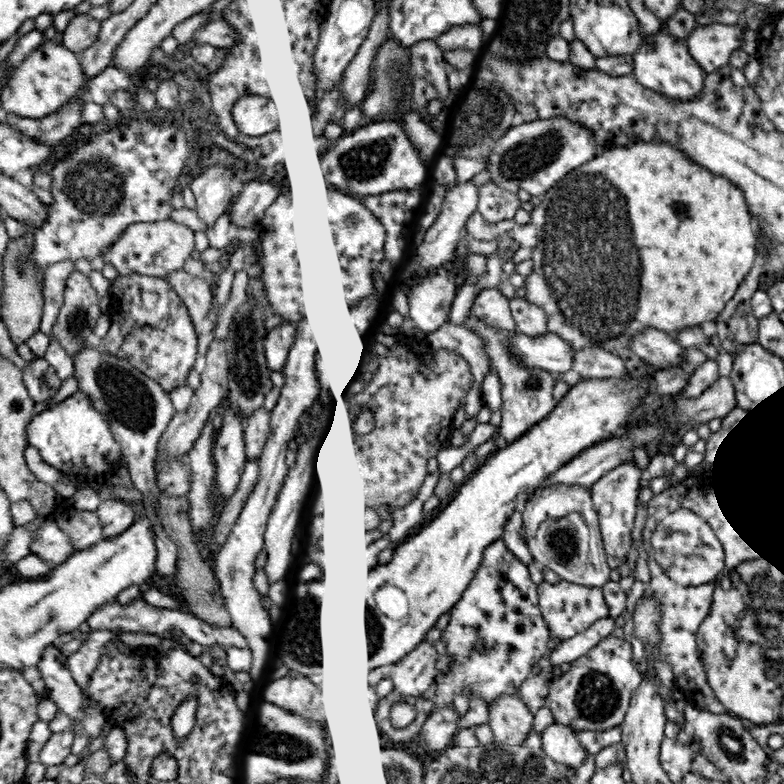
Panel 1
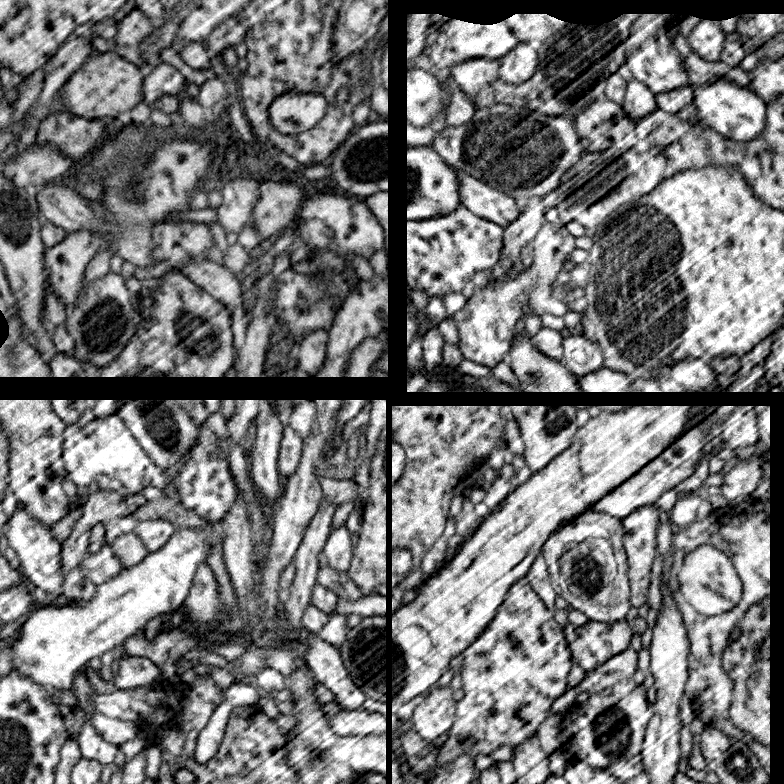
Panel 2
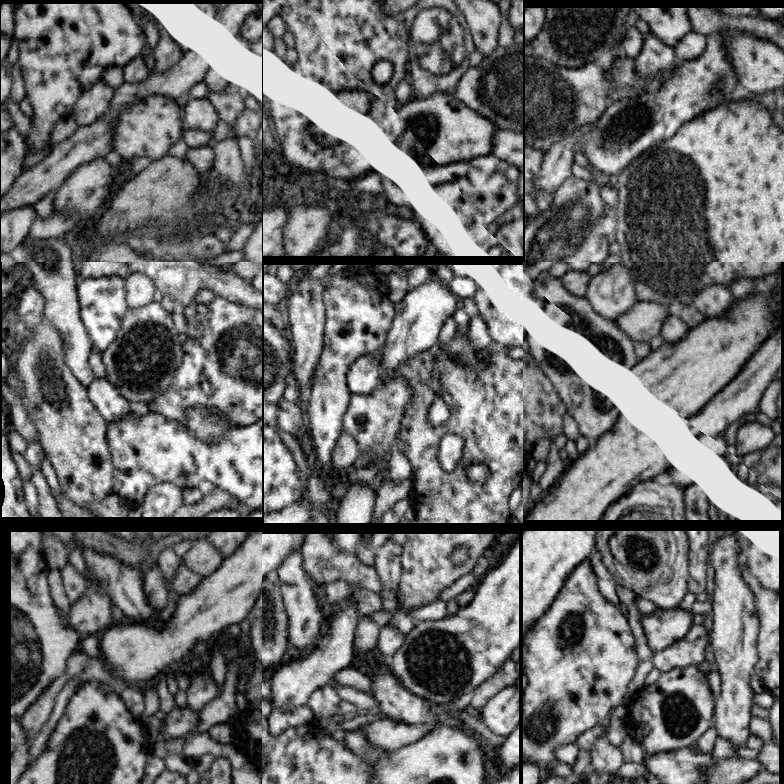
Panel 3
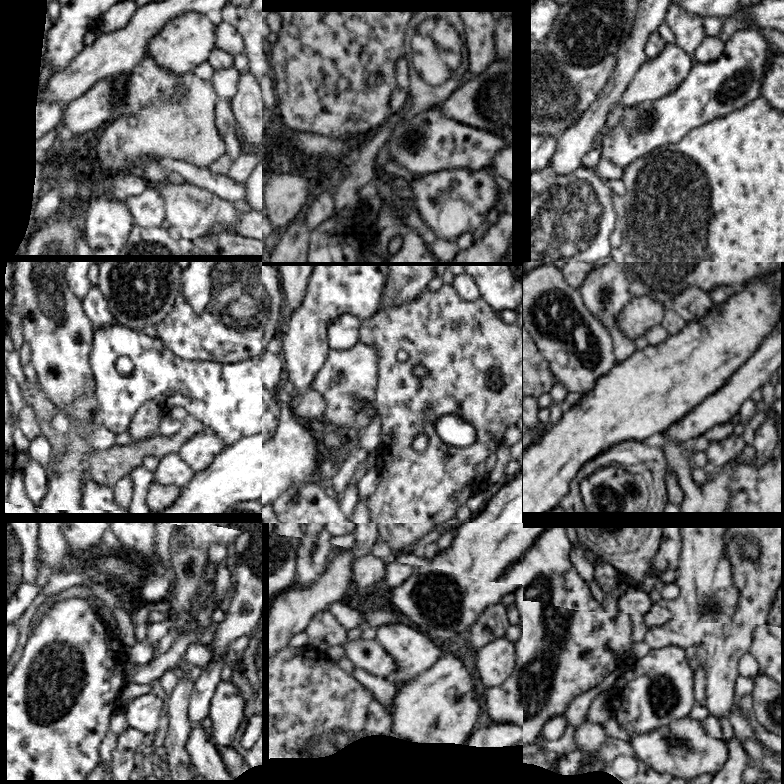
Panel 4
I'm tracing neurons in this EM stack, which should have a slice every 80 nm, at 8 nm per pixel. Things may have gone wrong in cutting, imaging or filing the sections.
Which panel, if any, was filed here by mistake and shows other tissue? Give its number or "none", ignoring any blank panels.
none

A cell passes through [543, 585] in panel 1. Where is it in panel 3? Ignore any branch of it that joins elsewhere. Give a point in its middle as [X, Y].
[667, 626]

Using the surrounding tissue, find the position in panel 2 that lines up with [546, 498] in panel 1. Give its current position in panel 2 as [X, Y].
[570, 534]

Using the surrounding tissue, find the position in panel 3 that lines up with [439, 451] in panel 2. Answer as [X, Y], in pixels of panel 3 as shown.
[498, 439]

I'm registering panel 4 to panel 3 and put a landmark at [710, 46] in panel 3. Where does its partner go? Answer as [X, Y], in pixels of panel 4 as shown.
[727, 52]

